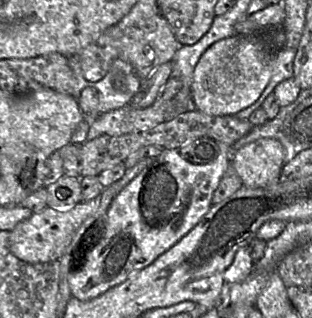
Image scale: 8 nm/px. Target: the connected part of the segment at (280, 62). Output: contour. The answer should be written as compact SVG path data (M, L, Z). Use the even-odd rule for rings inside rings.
M282 48L277 50L273 56L273 71L271 79L260 95L260 97L248 108L239 111L234 116L241 120L246 120L259 107L265 99L273 92L281 82L293 77L293 61L296 55L294 48Z

